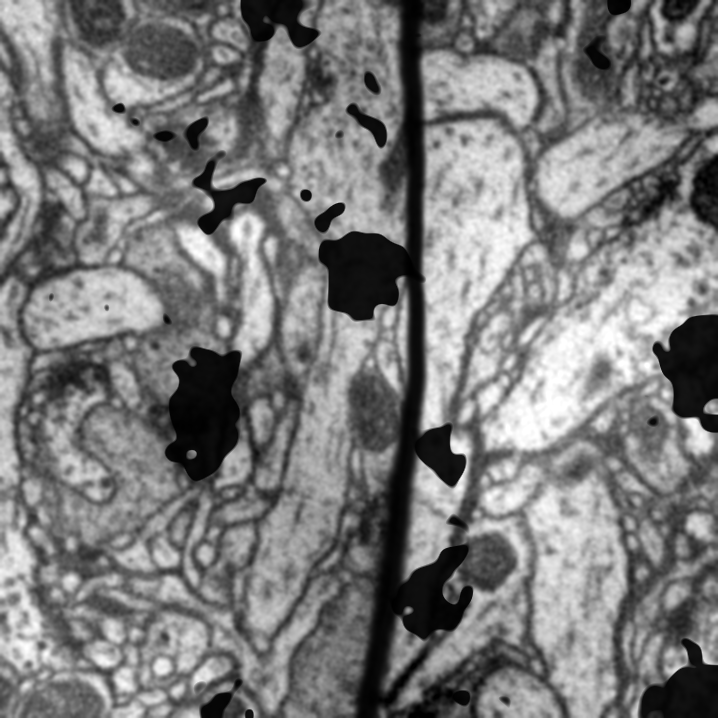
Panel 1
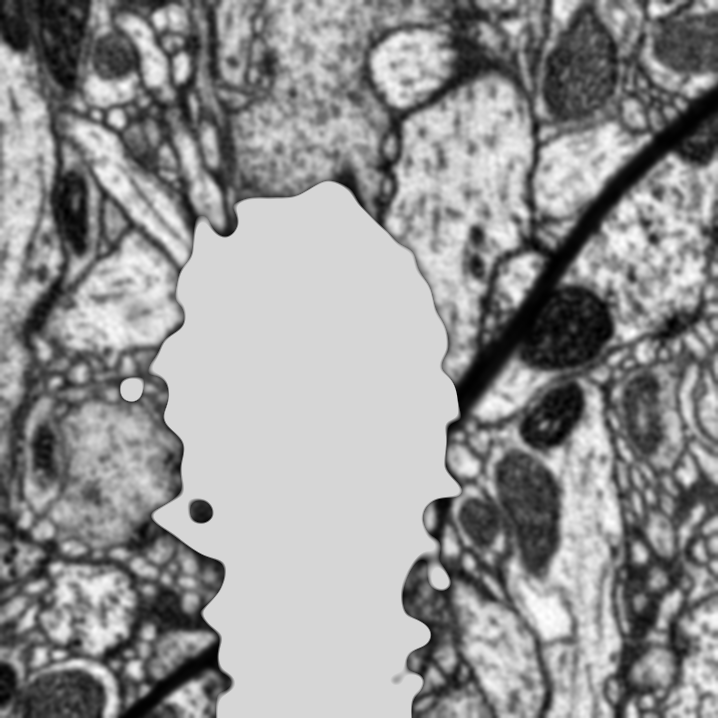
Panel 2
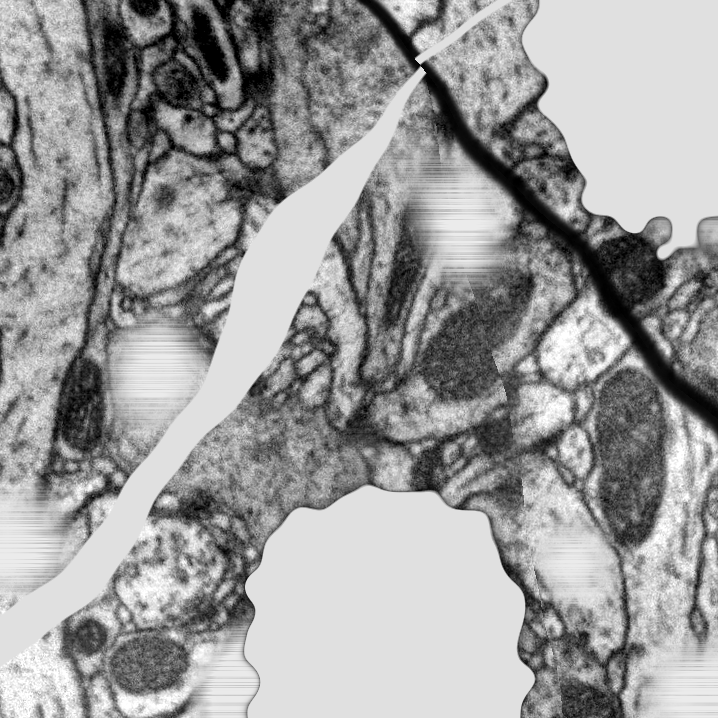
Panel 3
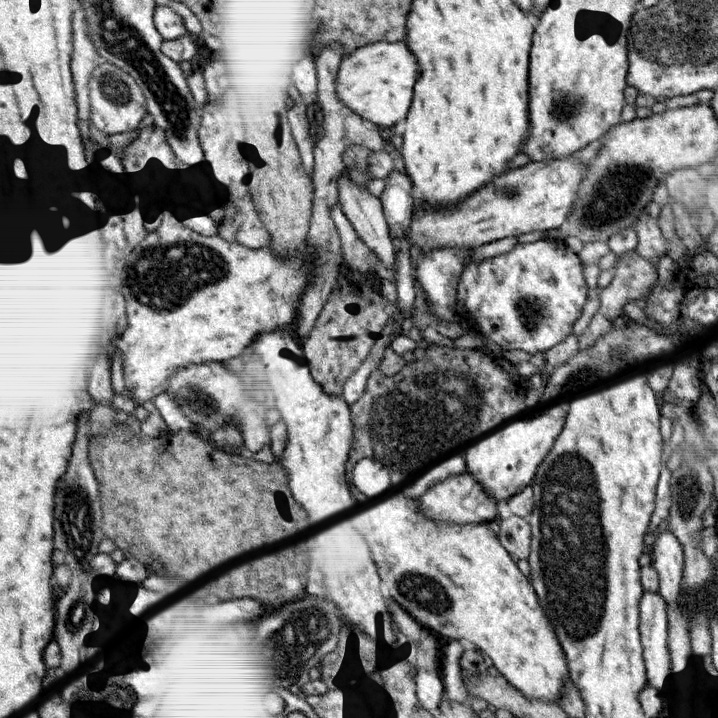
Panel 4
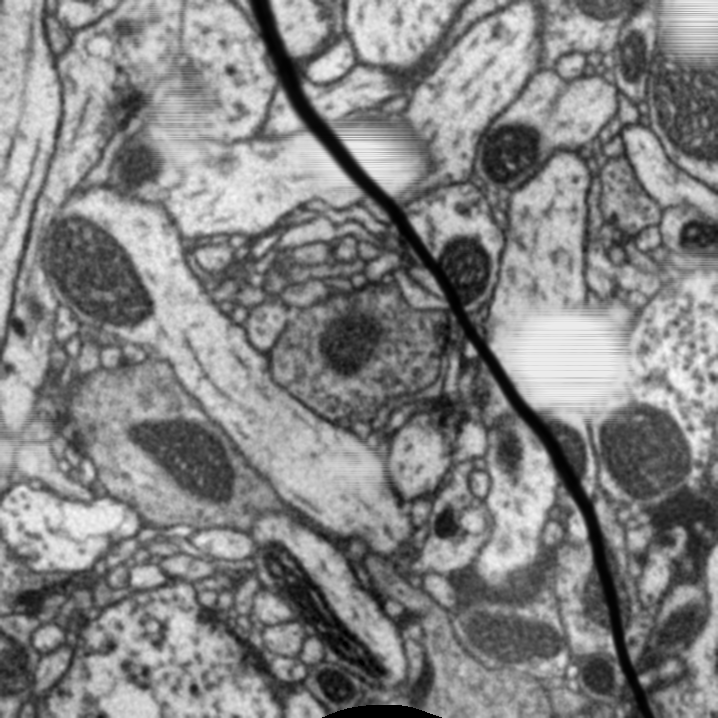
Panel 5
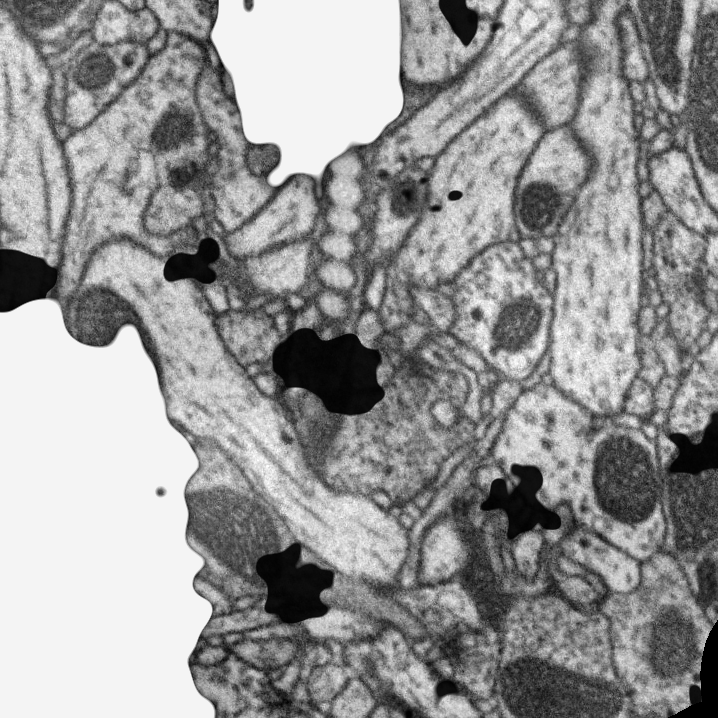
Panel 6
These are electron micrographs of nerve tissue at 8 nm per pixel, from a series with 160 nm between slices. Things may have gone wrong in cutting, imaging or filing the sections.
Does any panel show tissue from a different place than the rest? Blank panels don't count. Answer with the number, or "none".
none

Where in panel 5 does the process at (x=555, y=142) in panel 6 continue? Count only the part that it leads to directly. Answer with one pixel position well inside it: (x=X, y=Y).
(x=552, y=114)

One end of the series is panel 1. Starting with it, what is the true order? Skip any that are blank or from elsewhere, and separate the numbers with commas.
1, 2, 3, 4, 5, 6

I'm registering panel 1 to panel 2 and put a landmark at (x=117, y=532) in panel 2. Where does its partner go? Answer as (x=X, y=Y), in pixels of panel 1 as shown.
(x=129, y=531)

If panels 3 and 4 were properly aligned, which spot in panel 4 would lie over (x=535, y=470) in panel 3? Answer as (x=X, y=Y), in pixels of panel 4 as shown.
(x=478, y=545)

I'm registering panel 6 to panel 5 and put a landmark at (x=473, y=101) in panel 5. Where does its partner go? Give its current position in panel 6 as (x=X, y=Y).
(x=514, y=147)

